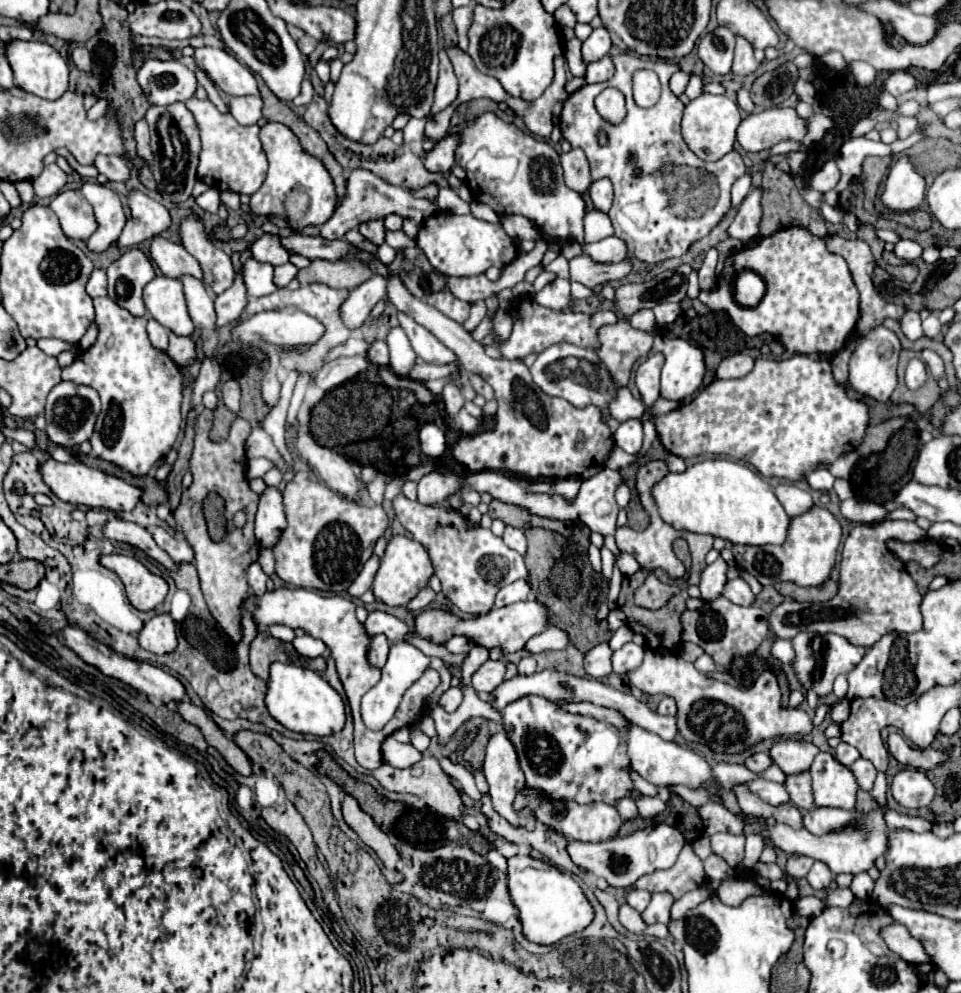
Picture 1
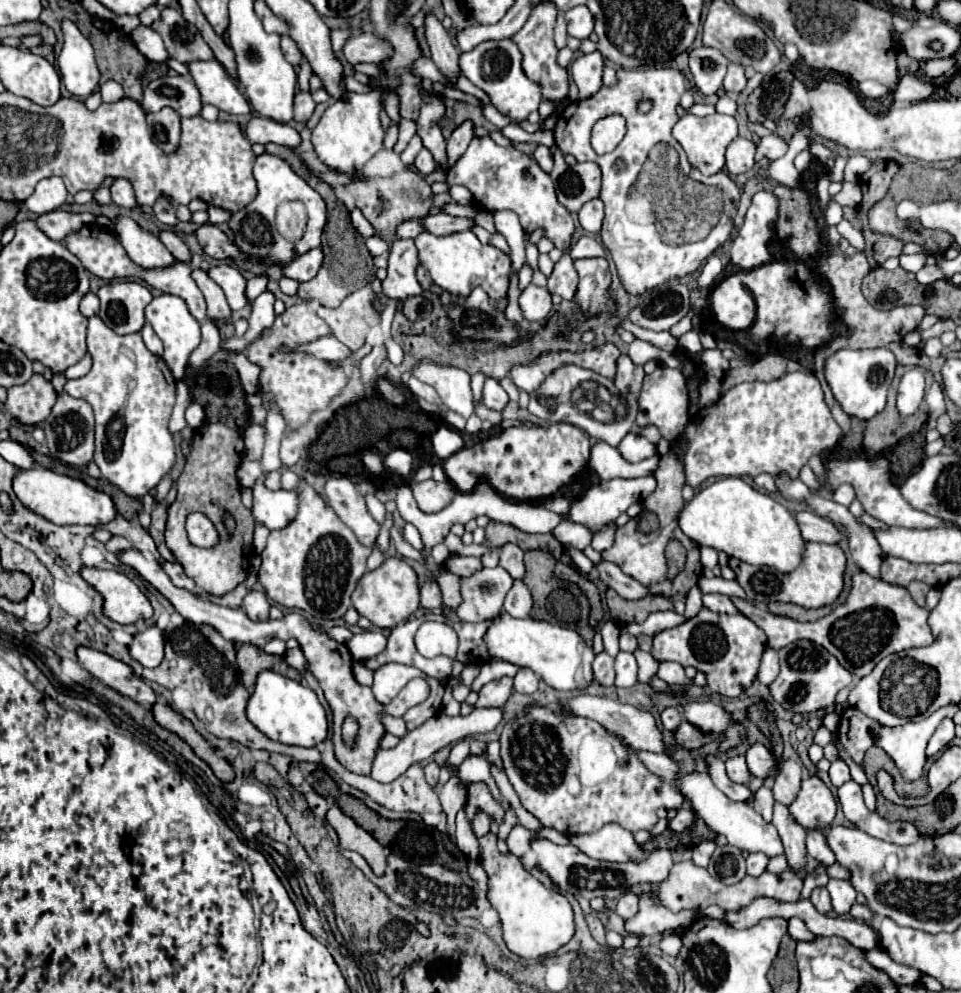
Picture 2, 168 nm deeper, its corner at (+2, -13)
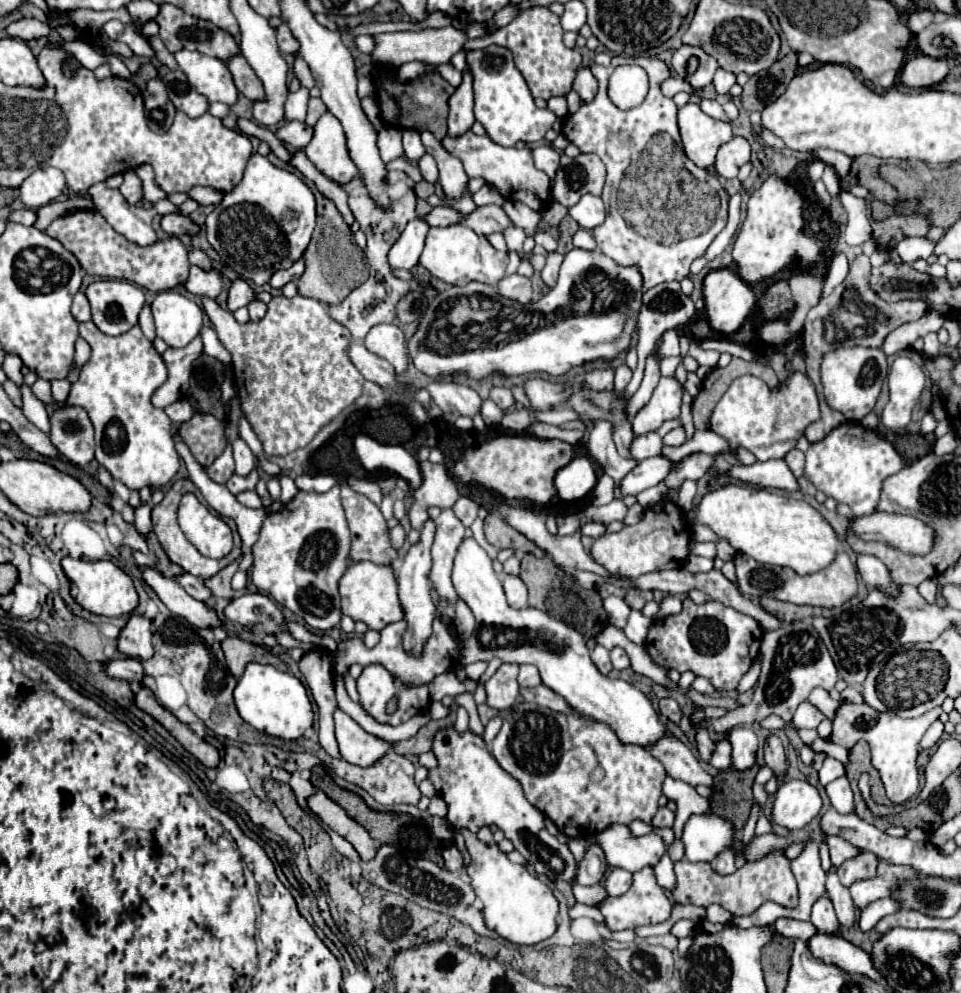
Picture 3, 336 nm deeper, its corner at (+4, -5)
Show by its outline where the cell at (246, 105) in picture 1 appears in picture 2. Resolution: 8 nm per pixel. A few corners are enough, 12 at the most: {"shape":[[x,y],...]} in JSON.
{"shape":[[252,117],[250,143],[276,143],[296,149],[302,141],[294,127],[266,117]]}

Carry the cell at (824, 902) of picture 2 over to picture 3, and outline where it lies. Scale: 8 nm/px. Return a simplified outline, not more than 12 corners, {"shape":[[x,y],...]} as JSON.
{"shape":[[826,895],[812,907],[810,923],[820,933],[838,933],[838,919]]}

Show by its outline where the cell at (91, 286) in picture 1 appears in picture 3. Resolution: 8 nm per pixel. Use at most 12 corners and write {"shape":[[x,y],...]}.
{"shape":[[84,293],[74,295],[72,315],[90,321],[90,303]]}

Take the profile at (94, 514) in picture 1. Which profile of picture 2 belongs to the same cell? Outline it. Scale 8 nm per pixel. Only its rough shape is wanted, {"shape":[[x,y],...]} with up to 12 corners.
{"shape":[[112,537],[106,549],[120,553],[132,549],[132,543],[124,537]]}

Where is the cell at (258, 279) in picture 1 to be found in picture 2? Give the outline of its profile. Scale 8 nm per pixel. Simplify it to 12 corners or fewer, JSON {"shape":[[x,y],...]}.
{"shape":[[232,265],[210,267],[208,275],[236,311],[248,303],[246,279]]}

